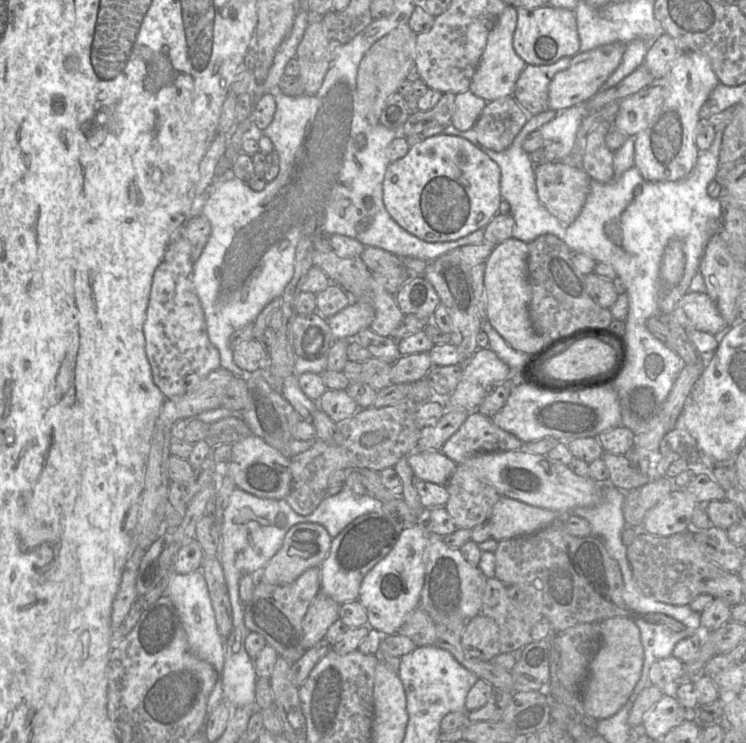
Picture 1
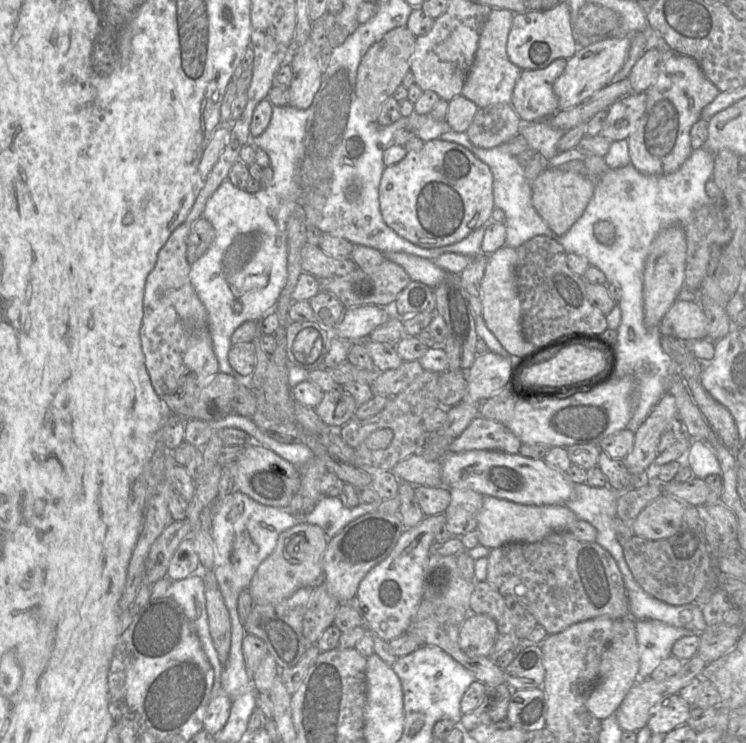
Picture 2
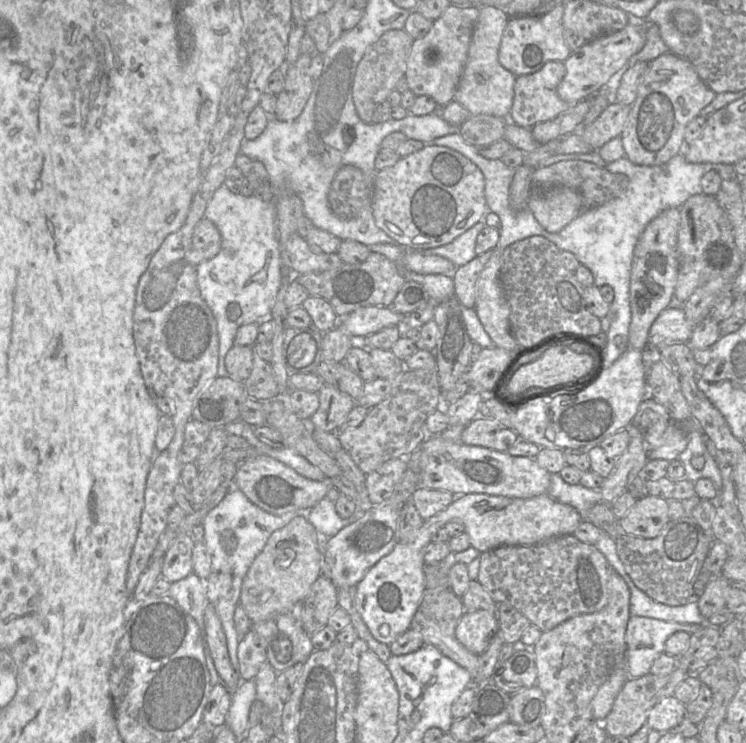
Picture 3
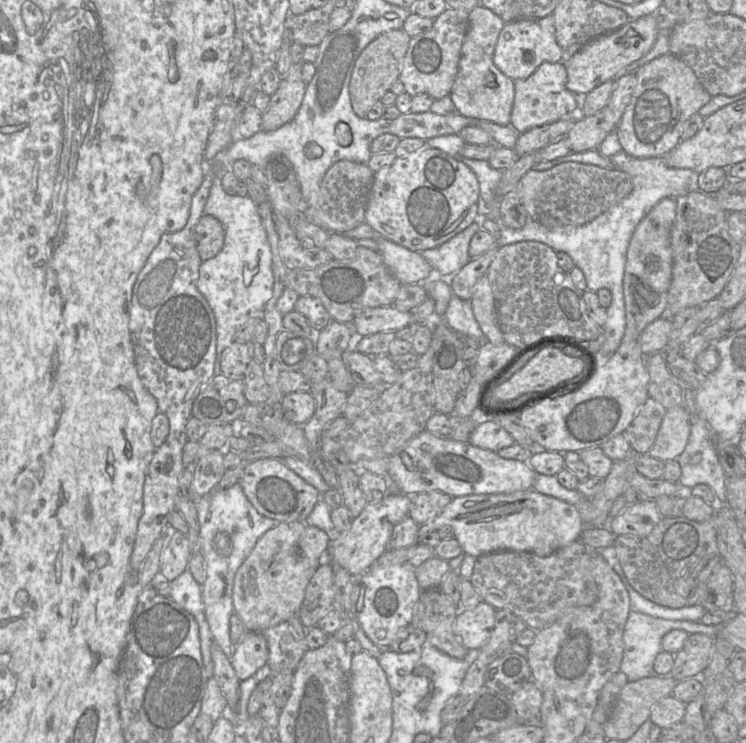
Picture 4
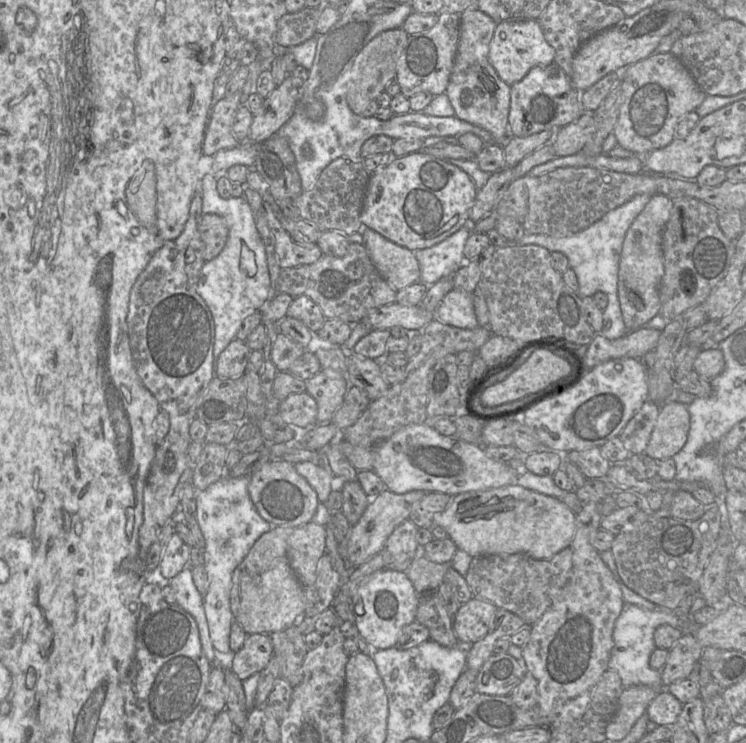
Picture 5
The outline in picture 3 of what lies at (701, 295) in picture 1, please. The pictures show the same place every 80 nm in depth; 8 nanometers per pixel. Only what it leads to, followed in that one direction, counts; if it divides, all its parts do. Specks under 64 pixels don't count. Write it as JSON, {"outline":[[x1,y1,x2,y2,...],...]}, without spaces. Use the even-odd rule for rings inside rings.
{"outline":[[668,307,663,310,649,329,649,348,660,347,673,343,688,343,694,326,686,319,681,307]]}

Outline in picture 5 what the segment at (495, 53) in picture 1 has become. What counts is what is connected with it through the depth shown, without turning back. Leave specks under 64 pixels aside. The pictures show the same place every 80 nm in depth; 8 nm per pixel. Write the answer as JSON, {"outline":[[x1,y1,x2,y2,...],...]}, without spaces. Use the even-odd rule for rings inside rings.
{"outline":[[469,9,460,14,457,52,445,94,457,118,487,130,495,143,500,144,509,138,511,85,499,77,488,60,496,25,496,21,479,9]]}

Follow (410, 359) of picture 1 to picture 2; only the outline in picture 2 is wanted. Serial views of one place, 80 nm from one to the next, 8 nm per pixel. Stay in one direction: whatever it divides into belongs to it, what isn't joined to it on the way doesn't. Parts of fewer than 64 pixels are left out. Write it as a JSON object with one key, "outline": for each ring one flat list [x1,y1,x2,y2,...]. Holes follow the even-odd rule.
{"outline":[[418,360,404,361,398,368,380,373,370,385,373,395,391,398,405,390,423,371]]}

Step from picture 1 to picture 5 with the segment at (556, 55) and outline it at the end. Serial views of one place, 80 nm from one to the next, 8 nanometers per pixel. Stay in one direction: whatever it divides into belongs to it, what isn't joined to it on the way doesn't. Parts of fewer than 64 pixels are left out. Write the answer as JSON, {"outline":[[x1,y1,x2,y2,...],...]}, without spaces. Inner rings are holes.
{"outline":[[508,20,498,22,490,43,488,60,499,77,508,85,522,80,534,67,554,62,555,50,545,40,537,20]]}

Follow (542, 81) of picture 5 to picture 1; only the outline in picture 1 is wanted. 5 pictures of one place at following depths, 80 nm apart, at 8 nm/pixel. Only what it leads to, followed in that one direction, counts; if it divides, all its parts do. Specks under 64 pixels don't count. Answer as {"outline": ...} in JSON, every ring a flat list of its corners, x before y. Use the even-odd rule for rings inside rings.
{"outline":[[562,57,549,65,527,64,516,81,513,97,529,116,549,110,549,84,555,74,569,65,571,57]]}

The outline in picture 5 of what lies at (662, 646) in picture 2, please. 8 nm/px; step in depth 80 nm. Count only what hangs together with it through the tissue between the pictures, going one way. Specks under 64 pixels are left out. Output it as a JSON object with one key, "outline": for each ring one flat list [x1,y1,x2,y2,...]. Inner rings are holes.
{"outline":[[624,603,621,614,614,626,614,645,610,654,608,669,615,670,619,674,623,688,646,685,661,691,663,689,661,672,649,666,650,655,656,648,654,632,663,624,680,628,683,632,691,632,696,628,696,625,692,622,689,623,684,625,683,621,674,614,673,610,651,611,630,603]]}

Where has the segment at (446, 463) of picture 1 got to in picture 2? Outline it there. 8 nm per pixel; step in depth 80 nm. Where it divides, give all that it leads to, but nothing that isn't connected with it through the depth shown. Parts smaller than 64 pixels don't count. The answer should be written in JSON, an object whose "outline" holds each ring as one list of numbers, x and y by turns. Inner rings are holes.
{"outline":[[415,453,400,461,391,472,398,480,405,480,414,486,442,486,442,468,439,459,429,459]]}

